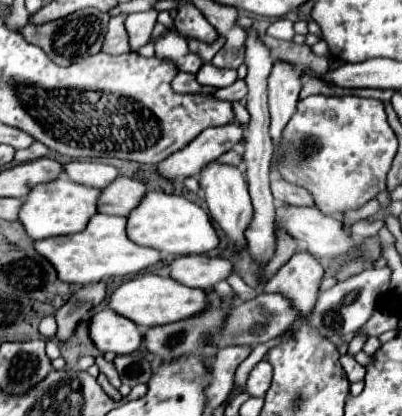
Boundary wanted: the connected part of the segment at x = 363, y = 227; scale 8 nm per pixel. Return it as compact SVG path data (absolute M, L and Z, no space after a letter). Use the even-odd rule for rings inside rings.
M361 220L361 222L357 222L353 228L351 228L351 232L353 234L361 234L361 236L375 236L381 228L385 226L385 222L383 220L375 220L375 222L367 222L367 220Z

